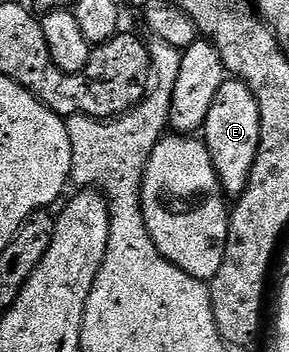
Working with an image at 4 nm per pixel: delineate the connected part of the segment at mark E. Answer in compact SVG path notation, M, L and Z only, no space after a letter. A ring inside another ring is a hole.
M226 80L222 88L218 88L218 96L214 96L210 116L206 116L204 121L202 141L214 160L214 168L218 172L220 187L224 189L225 195L232 200L240 198L250 184L250 172L254 168L260 143L258 100L254 100L254 92L250 92L247 84Z

